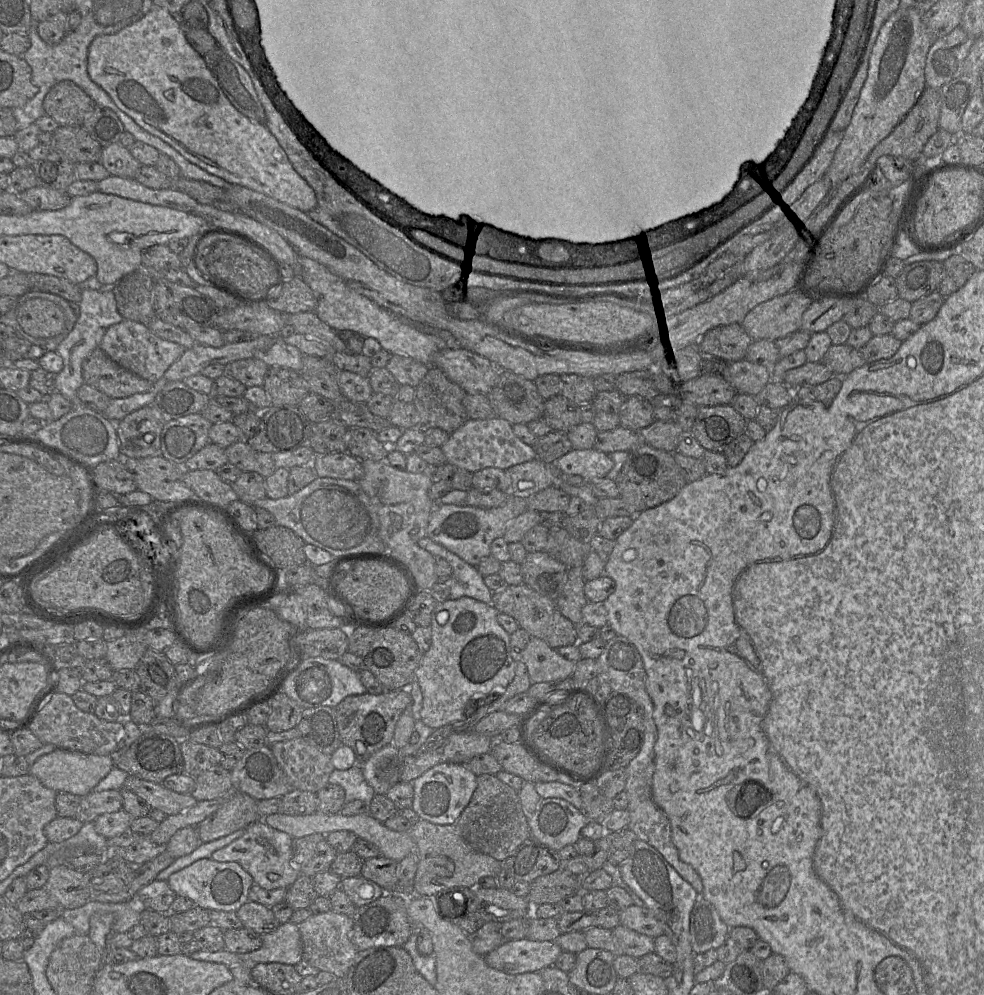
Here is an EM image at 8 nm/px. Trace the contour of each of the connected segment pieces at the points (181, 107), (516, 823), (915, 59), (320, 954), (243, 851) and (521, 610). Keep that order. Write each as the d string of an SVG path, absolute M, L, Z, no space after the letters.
M154 6L143 18L134 24L122 29L115 34L99 35L91 42L88 49L87 71L93 82L104 89L114 101L115 105L129 117L131 117L141 128L159 137L164 142L173 147L190 163L200 167L208 173L217 176L224 181L243 186L265 194L282 203L303 212L310 212L315 208L317 199L314 190L310 185L295 171L286 153L278 143L277 139L264 124L254 122L237 111L230 103L223 90L219 86L216 78L207 67L204 58L197 53L189 44L184 33L184 25L179 17L172 15L162 7Z
M483 774L477 776L476 789L455 825L473 850L504 862L523 841L531 837L528 819L522 810L518 791L500 781L496 775Z
M900 7L880 29L869 58L867 79L854 108L851 121L825 173L830 181L830 190L858 172L872 150L906 117L927 87L925 81L926 57L936 38L932 36L923 23L922 14L914 8Z
M332 910L312 914L298 924L302 942L302 960L320 971L332 973L336 979L343 979L358 953L352 942L353 918Z
M263 818L246 827L244 834L227 846L214 851L211 859L218 862L236 862L247 871L254 884L264 889L288 888L299 877L300 872L293 864L293 838L285 832L267 825Z
M525 583L506 585L502 590L492 592L491 604L499 613L513 617L531 637L544 640L553 649L578 644L579 626L561 614L554 600L540 595Z

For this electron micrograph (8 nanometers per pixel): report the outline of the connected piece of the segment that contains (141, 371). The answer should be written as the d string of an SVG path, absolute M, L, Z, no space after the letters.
M127 319L108 327L99 347L119 366L152 384L157 382L186 350L179 344L156 336L145 324Z

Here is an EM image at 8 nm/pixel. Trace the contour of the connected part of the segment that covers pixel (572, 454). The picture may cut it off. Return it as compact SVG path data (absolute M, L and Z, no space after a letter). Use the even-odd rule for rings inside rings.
M572 448L555 462L556 468L562 474L579 475L585 481L606 477L614 462L610 454L597 450Z

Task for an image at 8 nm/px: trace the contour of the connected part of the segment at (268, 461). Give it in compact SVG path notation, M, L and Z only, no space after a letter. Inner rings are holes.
M237 441L225 449L227 462L242 472L256 472L267 478L275 471L272 453L252 449L247 441Z

